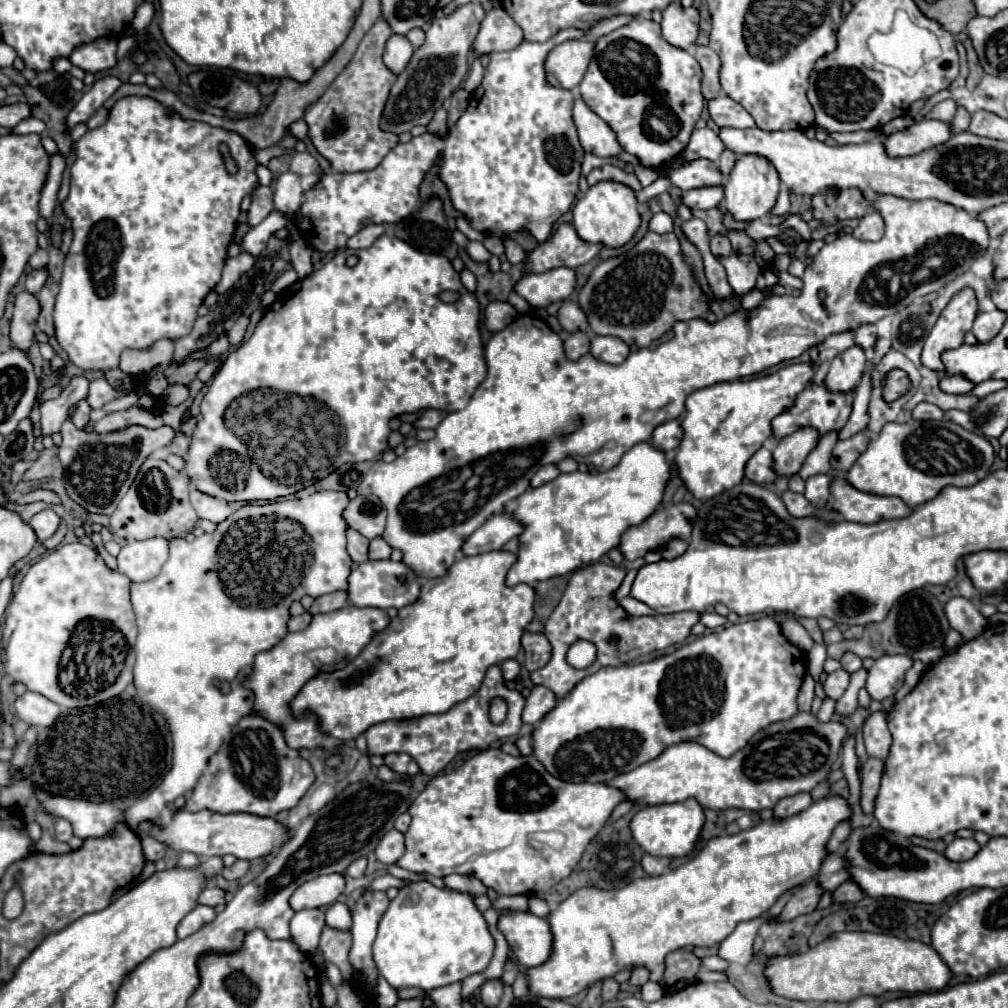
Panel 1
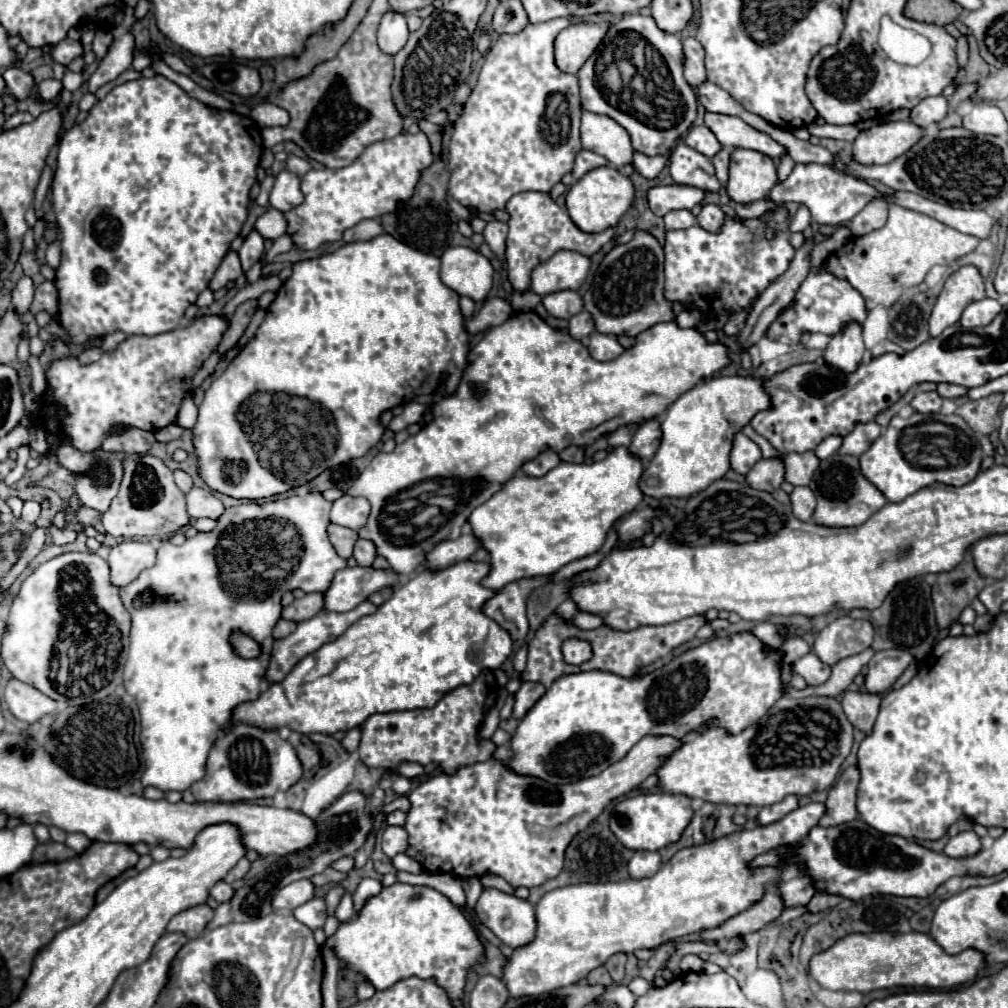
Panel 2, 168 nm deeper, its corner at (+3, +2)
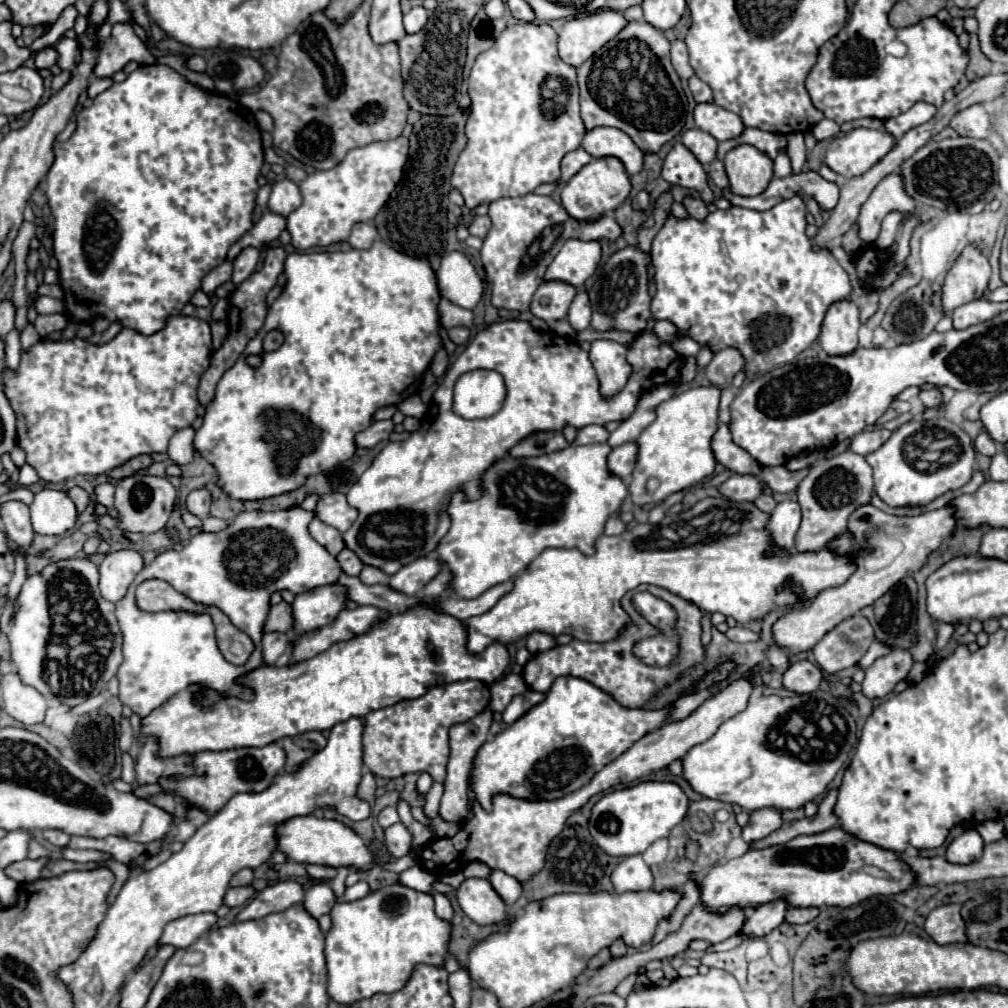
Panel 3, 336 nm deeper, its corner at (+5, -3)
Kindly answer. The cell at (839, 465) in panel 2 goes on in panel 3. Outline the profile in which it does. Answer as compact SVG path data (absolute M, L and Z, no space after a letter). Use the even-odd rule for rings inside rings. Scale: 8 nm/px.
M841 452L833 458L817 462L807 478L801 482L801 490L797 490L797 502L801 504L803 520L797 532L797 550L819 550L827 546L835 536L847 530L847 520L855 508L863 504L871 504L873 494L873 478L871 466L865 462L863 456L853 452Z

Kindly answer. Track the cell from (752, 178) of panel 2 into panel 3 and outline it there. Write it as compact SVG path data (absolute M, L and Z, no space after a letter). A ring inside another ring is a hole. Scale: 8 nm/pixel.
M737 146L725 156L725 172L731 192L737 196L759 196L773 178L773 160L753 146Z

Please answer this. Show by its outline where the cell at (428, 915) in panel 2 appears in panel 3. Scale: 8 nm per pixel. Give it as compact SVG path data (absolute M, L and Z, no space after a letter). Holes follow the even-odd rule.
M401 884L385 886L377 892L367 894L355 902L337 902L331 910L331 930L327 932L327 990L329 996L339 1004L353 1004L355 1000L371 998L373 994L397 992L407 984L411 972L419 964L439 964L439 968L449 958L451 924L437 918L433 910L433 898L429 894L405 888Z

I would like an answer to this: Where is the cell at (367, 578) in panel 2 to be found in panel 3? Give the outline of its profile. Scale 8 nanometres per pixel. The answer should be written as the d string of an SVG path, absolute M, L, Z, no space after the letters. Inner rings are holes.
M339 582L299 594L293 602L295 636L331 624L331 620L335 620L347 602L347 588L343 588Z

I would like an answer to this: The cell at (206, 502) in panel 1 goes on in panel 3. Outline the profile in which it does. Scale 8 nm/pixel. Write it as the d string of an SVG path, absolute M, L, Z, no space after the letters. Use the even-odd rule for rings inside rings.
M203 488L201 490L193 490L187 496L187 510L191 514L195 514L199 520L211 516L209 508L211 508L211 494L209 494L209 490L203 490Z

